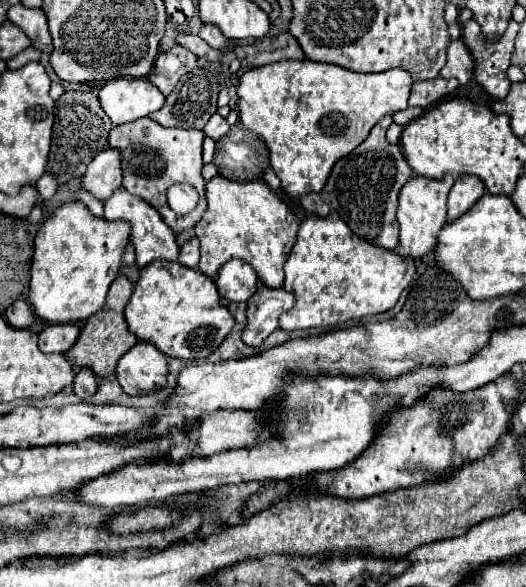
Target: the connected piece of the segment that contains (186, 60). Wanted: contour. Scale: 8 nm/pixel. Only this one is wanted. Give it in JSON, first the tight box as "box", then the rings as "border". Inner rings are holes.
{"box":[147,45,197,95],"border":[[[175,45],[175,47],[159,53],[147,79],[163,95],[169,95],[175,89],[175,83],[179,83],[179,79],[183,75],[187,75],[189,71],[193,71],[195,67],[197,67],[197,57],[191,55],[191,51],[187,51],[185,47]]]}

